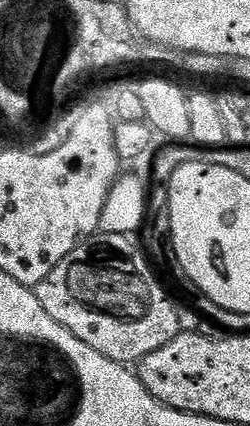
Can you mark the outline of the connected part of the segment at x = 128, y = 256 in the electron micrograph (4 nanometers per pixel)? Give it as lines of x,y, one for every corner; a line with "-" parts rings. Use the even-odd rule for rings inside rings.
95,234
75,246
72,254
68,254
68,258
64,258
44,282
36,285
40,306
44,306
64,330
76,334
80,342
92,346
96,354
104,354
106,360
127,366
137,365
138,361
152,354
152,350
160,350
160,346
168,346
180,331
171,293
162,289
165,288
163,281
158,279
145,251
132,241
129,235

